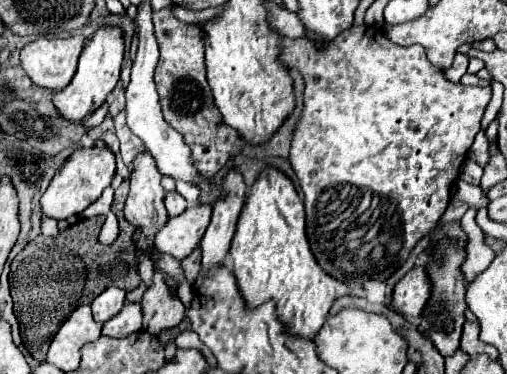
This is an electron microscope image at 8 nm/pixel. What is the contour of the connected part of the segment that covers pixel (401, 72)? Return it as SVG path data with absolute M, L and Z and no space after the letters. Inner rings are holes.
M353 26L349 30L345 30L343 34L339 34L337 38L333 38L329 42L329 46L325 50L319 50L315 46L315 42L311 42L307 36L301 40L291 40L291 38L283 38L283 52L281 52L283 62L289 68L297 68L303 78L305 78L305 108L303 108L303 118L297 124L297 130L293 134L293 144L291 144L291 152L289 152L289 162L299 178L299 186L303 190L303 198L305 198L305 214L307 214L307 224L305 224L305 232L307 232L307 240L311 246L313 256L317 258L317 264L333 278L343 280L343 282L367 282L367 280L387 280L389 276L393 276L393 272L397 268L401 268L405 264L405 260L409 258L411 250L415 248L415 244L425 238L439 222L441 216L445 214L449 200L451 200L451 190L453 184L459 178L459 170L467 160L467 152L481 128L481 118L485 112L485 106L491 100L491 88L481 88L481 86L463 86L463 84L453 84L449 80L445 80L443 72L439 68L435 68L433 64L429 64L423 46L397 46L393 42L389 42L387 38L383 38L383 34L375 28L369 26ZM323 190L341 190L349 192L349 200L341 200L341 204L323 204L317 208L317 202L323 194ZM369 194L371 196L371 204L369 204L369 232L355 232L355 228L363 226L365 220L361 220L361 212L359 212L359 204L361 198ZM335 214L335 218L339 220L319 220L319 218L331 218Z

